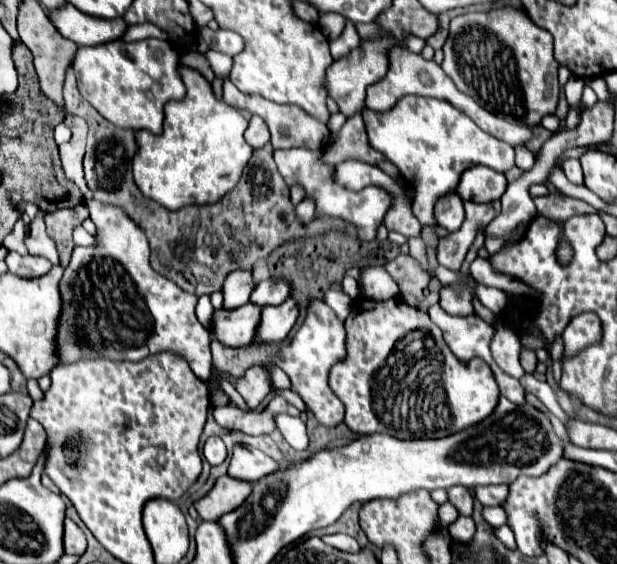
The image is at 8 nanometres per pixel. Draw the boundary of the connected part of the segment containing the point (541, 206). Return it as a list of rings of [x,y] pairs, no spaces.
[[[548,193],[546,197],[536,197],[534,205],[538,209],[538,215],[552,219],[556,225],[562,226],[566,219],[570,219],[574,213],[596,213],[594,207],[588,203],[568,197],[564,193]]]

